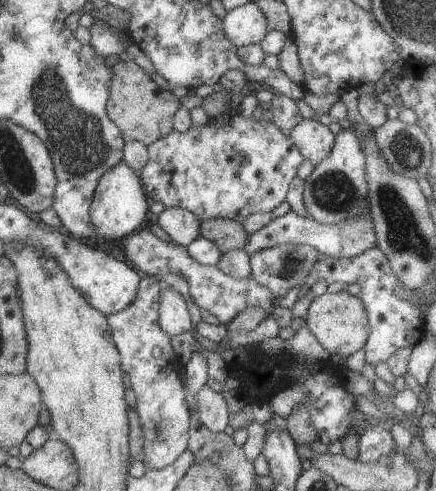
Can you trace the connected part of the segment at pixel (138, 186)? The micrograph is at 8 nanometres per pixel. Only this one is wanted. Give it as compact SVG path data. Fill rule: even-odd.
M120 160L98 178L89 209L91 228L95 234L114 243L145 225L150 219L150 204L138 173Z

